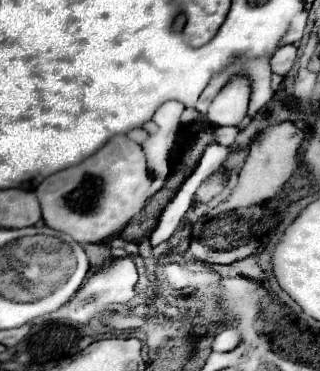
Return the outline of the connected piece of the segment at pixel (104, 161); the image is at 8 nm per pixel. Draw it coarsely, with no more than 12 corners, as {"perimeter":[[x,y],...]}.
{"perimeter":[[142,147],[92,155],[36,187],[42,219],[100,243],[142,211]]}

